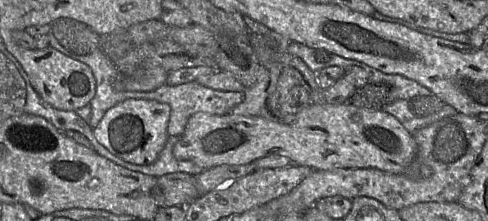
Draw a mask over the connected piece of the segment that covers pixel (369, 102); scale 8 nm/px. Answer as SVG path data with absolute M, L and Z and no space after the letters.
M367 83L357 88L346 100L346 103L359 108L378 111L396 100L396 92L391 85L387 83Z

